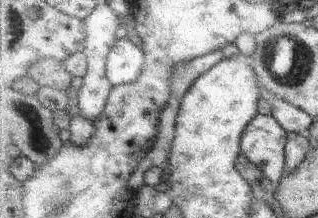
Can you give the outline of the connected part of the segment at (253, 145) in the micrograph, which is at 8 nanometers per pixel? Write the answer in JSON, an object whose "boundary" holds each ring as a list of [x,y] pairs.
{"boundary":[[[259,115],[248,124],[240,151],[277,186],[285,176],[287,142],[287,130],[274,116]]]}

